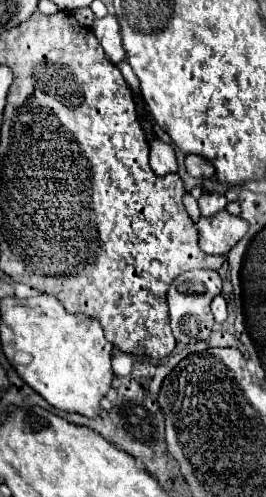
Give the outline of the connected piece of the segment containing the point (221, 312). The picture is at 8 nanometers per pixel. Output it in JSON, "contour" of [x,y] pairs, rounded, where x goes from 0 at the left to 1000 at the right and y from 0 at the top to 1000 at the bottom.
{"contour":[[[812,594],[812,598],[797,602],[797,630],[805,630],[805,638],[812,638],[820,650],[850,646],[850,638],[857,638],[857,618],[850,618],[850,602],[842,602],[835,594]]]}

